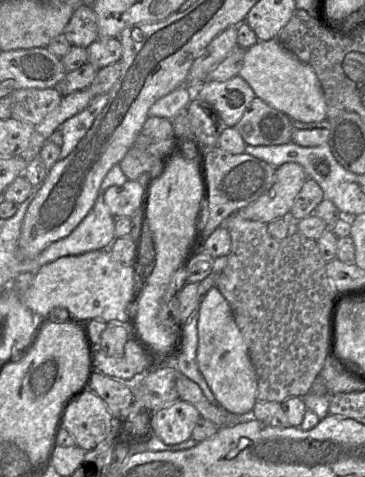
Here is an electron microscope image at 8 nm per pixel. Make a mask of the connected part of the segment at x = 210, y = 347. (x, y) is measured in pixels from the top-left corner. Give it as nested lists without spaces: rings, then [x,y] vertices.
[[[216,286],[211,287],[200,302],[196,361],[221,407],[235,414],[253,409],[258,387],[256,371],[232,309]]]

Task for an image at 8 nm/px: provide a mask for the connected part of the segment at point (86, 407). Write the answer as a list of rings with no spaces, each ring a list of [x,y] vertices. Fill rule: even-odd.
[[[86,390],[70,400],[62,425],[73,435],[77,446],[89,451],[109,436],[115,420],[104,400]]]

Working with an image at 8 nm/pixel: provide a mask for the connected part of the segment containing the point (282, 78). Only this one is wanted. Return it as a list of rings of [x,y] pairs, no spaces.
[[[277,38],[258,41],[246,49],[238,75],[250,85],[258,98],[293,120],[311,123],[327,119],[325,96],[315,71],[286,49]]]

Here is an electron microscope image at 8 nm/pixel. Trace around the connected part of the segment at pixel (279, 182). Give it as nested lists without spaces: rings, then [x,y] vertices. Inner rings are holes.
[[[284,163],[276,168],[271,188],[257,200],[236,213],[244,219],[269,223],[281,217],[289,217],[295,197],[308,176],[297,163]]]

